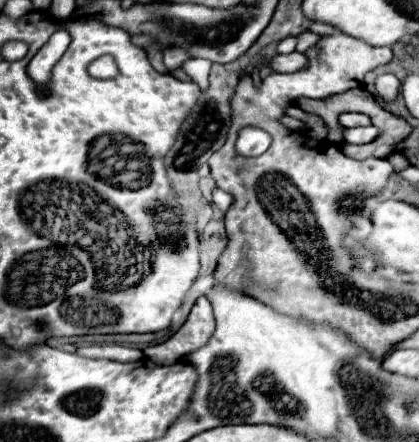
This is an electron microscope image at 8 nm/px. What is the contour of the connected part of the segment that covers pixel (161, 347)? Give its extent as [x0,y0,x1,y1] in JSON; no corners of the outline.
[143,296,215,364]

